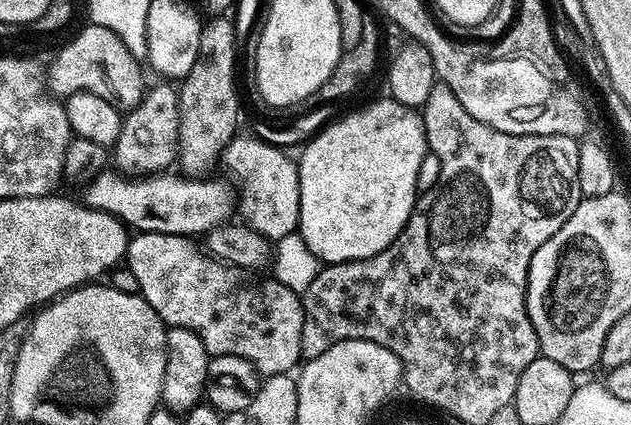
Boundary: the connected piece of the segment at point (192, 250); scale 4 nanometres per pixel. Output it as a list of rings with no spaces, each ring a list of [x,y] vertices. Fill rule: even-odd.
[[[137,232],[129,239],[127,265],[139,280],[140,295],[155,308],[166,327],[179,326],[197,334],[210,356],[230,354],[243,356],[262,376],[287,374],[302,361],[301,336],[303,330],[302,295],[287,288],[272,276],[257,278],[256,273],[228,265],[205,253],[183,234],[160,234]]]

